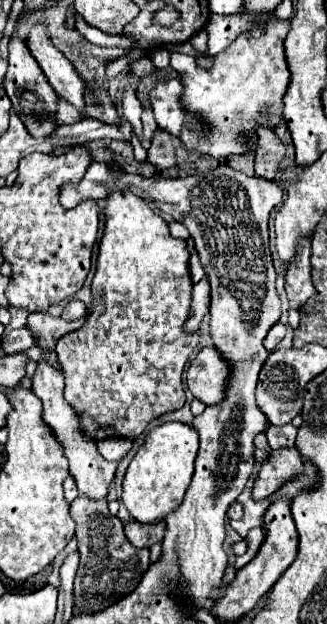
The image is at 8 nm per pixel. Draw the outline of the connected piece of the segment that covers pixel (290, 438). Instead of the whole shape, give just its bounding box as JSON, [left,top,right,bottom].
[267,423,297,449]

